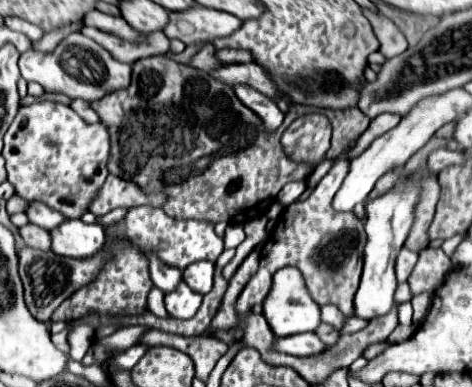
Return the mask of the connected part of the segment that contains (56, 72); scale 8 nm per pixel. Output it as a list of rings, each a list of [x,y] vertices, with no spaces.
[[[81,32],[65,38],[53,52],[29,50],[21,54],[19,70],[27,82],[41,84],[45,92],[61,92],[69,98],[81,98],[87,102],[99,100],[109,92],[127,88],[131,82],[131,66],[115,60],[103,46],[83,36]]]

